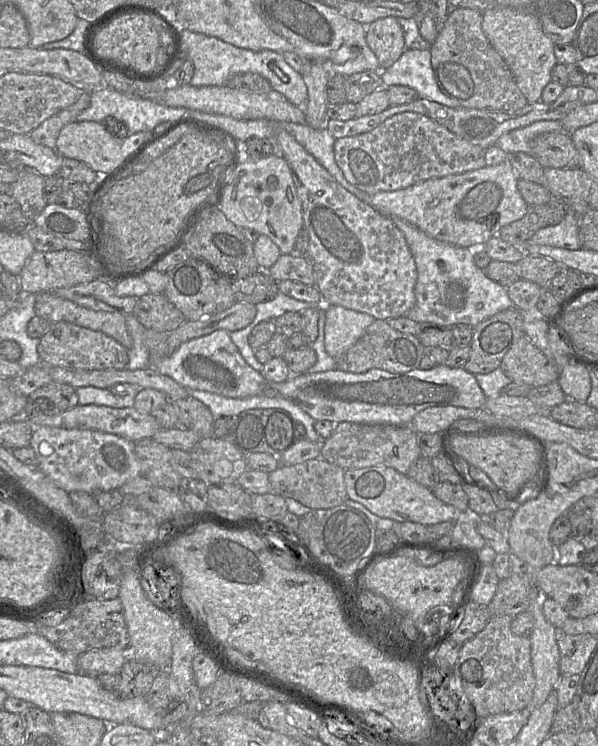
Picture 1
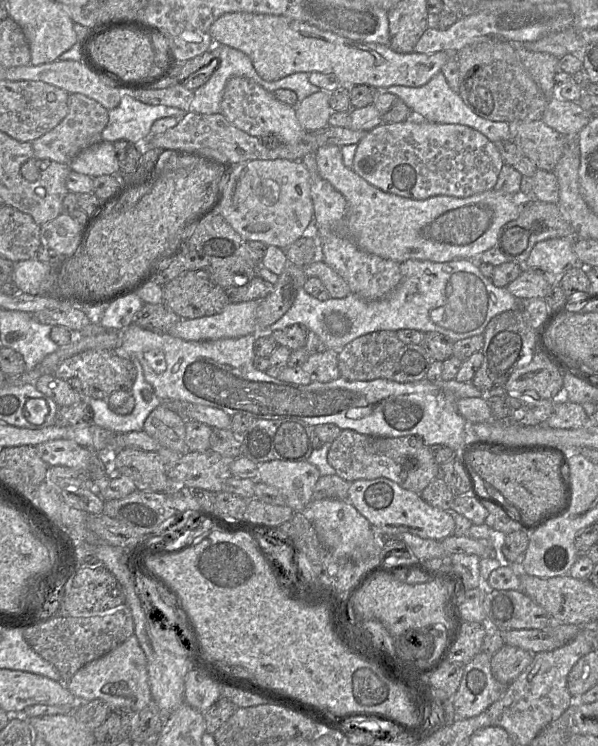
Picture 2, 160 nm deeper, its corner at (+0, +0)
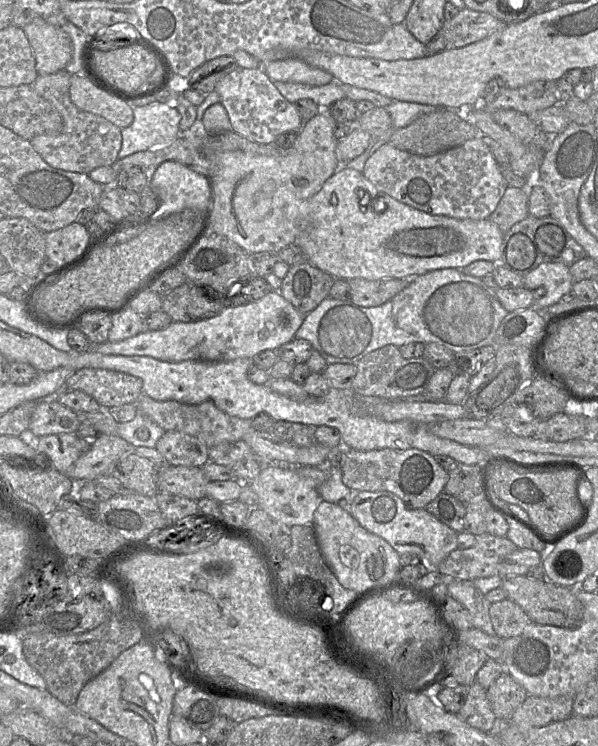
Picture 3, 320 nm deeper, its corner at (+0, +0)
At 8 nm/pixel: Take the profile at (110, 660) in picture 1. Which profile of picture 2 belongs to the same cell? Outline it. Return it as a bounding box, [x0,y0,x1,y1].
[65,635,153,712]

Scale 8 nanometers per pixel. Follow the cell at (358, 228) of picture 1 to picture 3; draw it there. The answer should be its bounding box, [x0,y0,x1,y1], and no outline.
[214,68,304,144]

